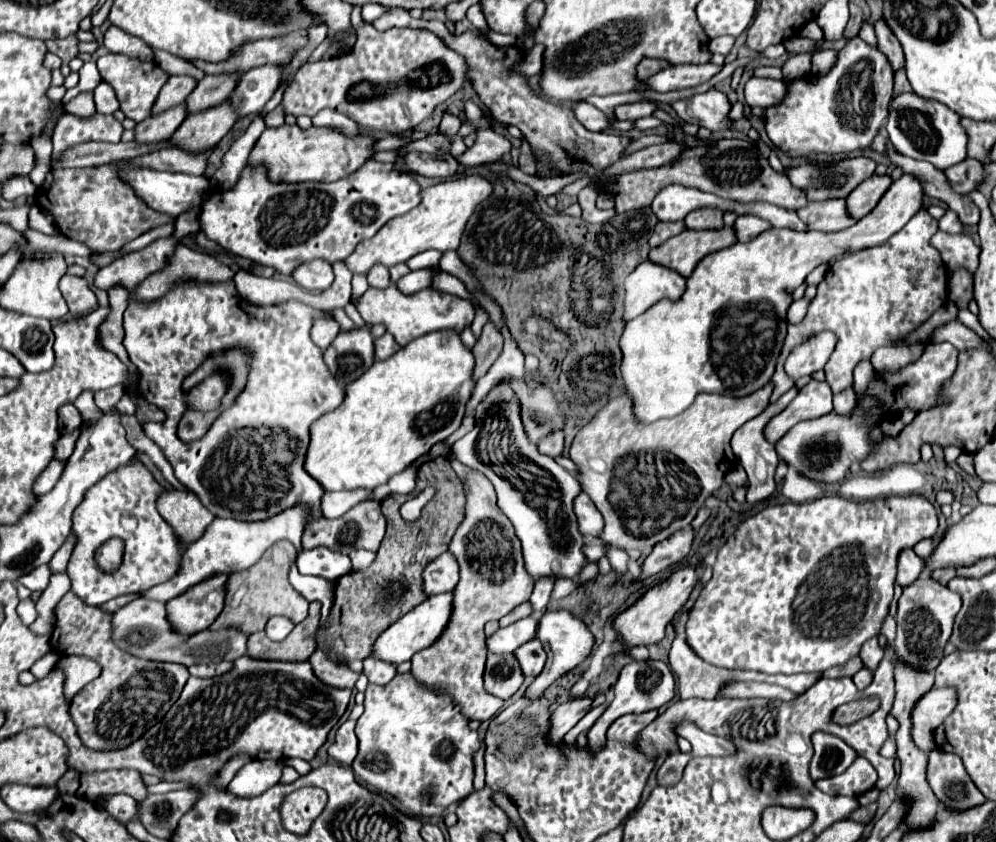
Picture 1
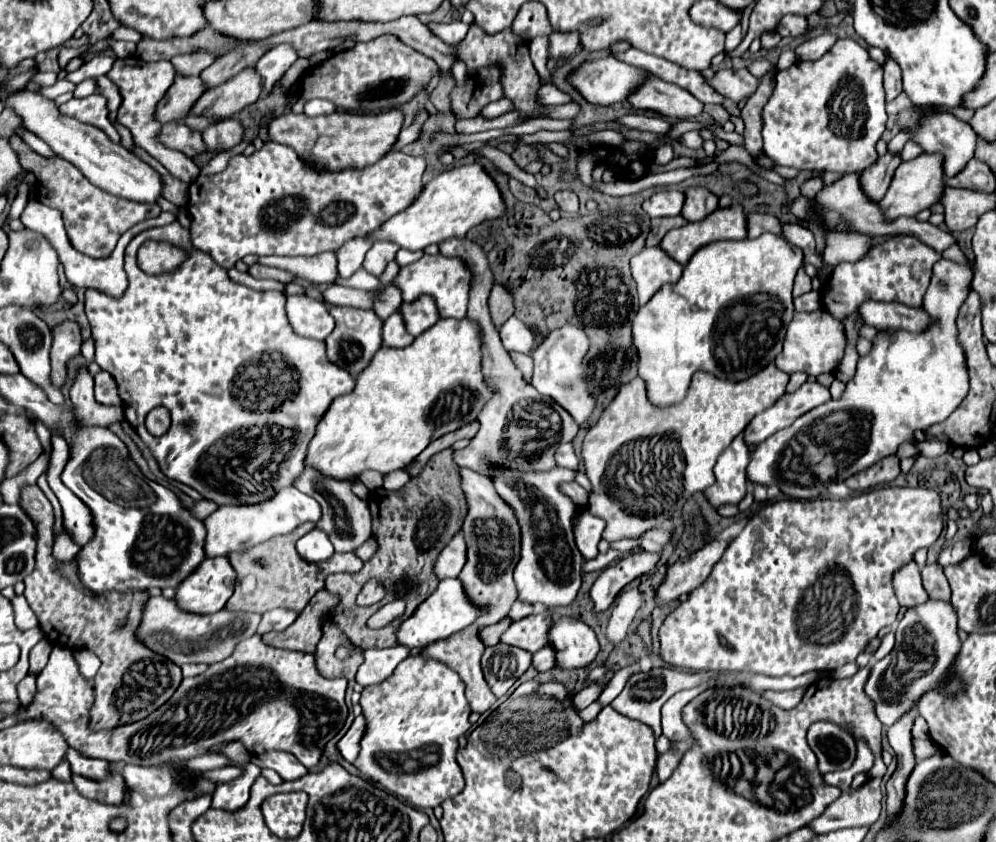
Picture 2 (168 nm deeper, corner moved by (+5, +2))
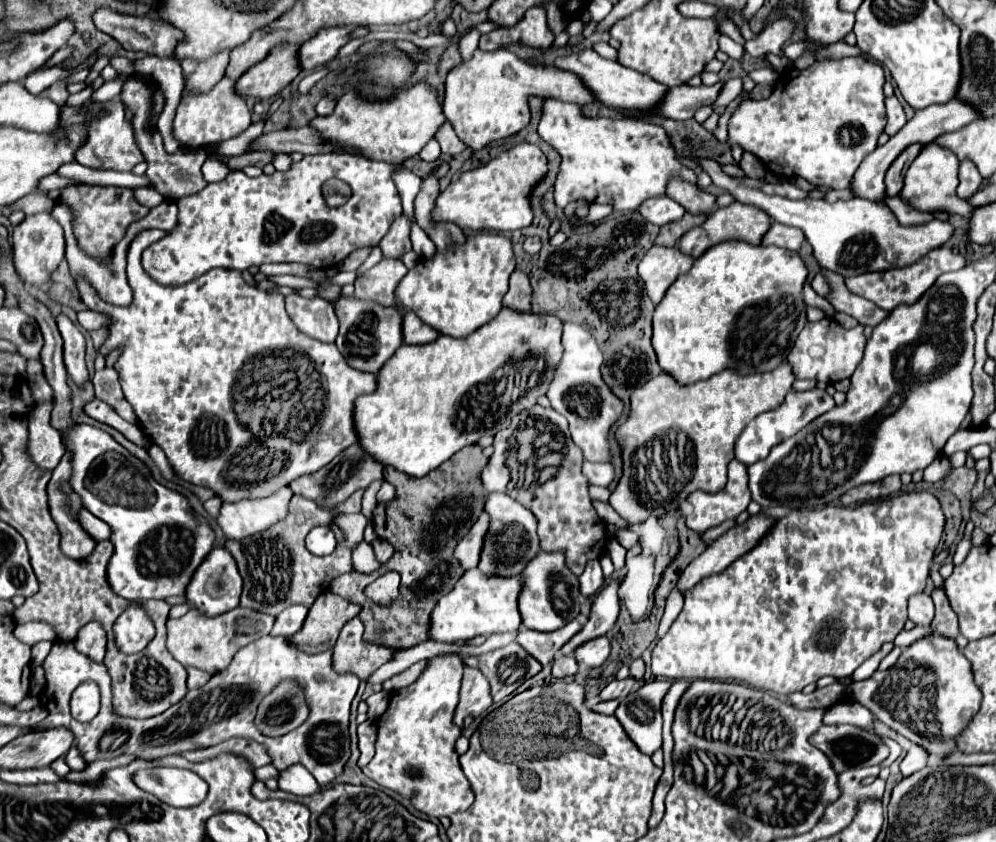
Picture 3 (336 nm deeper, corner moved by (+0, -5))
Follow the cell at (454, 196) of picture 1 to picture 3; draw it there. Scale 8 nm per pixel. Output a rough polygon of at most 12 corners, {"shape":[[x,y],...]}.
{"shape":[[517,142],[439,194],[435,222],[513,232],[533,222],[547,176]]}

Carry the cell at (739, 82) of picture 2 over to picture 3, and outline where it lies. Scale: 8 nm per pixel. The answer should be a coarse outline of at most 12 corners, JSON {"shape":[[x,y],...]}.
{"shape":[[675,86],[649,110],[617,110],[635,118],[689,120],[719,96],[715,86]]}

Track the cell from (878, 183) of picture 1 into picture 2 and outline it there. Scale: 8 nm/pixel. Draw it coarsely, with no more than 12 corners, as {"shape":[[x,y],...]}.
{"shape":[[886,153],[860,173],[860,185],[878,203],[884,197],[900,157]]}

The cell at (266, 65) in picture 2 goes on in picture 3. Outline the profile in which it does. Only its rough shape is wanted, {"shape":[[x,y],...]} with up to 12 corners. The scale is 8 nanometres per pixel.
{"shape":[[355,24],[325,26],[299,50],[303,70],[321,66],[353,38]]}

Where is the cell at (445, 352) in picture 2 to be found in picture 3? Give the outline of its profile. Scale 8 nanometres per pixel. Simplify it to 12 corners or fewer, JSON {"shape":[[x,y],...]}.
{"shape":[[509,308],[403,344],[355,400],[415,478],[547,394],[563,322]]}

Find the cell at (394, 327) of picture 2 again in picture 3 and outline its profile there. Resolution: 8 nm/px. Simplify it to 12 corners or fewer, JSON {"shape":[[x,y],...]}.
{"shape":[[411,310],[403,318],[403,342],[427,344],[439,332]]}

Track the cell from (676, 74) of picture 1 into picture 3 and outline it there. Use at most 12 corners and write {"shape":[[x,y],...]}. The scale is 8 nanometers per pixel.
{"shape":[[475,50],[445,78],[445,116],[483,150],[531,119],[529,96],[593,102],[559,68]]}

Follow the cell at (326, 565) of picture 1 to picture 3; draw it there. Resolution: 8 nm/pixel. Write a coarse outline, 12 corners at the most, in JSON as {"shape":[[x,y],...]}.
{"shape":[[315,526],[307,534],[307,550],[327,556],[337,540],[331,526]]}

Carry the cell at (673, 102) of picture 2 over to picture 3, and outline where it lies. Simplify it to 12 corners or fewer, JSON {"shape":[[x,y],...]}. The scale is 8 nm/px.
{"shape":[[591,48],[555,58],[611,108],[647,110],[667,92]]}

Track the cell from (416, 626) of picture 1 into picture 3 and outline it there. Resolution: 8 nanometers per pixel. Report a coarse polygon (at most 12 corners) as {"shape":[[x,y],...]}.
{"shape":[[467,570],[431,614],[431,640],[517,632],[523,576]]}

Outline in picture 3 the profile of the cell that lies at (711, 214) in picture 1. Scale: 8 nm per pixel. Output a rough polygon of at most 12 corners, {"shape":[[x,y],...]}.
{"shape":[[669,178],[665,194],[693,214],[709,214],[713,194],[683,178]]}

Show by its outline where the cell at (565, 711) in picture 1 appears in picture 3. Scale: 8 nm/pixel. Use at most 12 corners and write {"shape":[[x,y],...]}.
{"shape":[[635,678],[613,680],[599,694],[601,700],[627,696]]}

